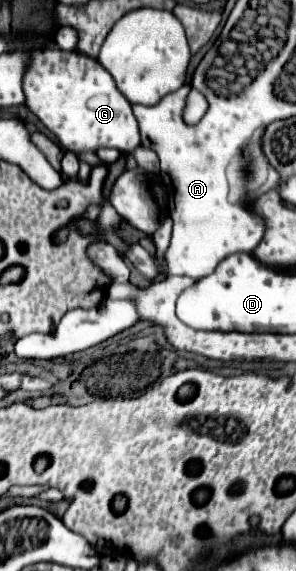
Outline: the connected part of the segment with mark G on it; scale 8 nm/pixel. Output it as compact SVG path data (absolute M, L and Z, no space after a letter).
M46 47L34 49L30 65L24 75L24 93L30 111L50 129L50 133L56 135L58 143L66 151L80 153L80 151L96 151L100 147L114 147L120 149L122 153L132 153L140 145L138 123L134 119L130 103L116 89L110 73L92 57L78 55L72 51L52 51Z

